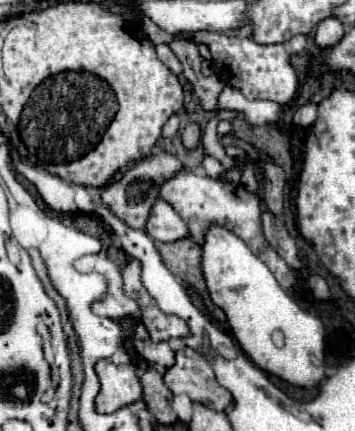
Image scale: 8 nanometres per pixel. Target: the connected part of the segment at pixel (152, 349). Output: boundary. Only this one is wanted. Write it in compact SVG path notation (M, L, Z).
M142 326L136 328L136 334L134 334L134 348L148 360L148 362L154 362L154 364L162 364L166 368L170 368L174 364L174 352L172 348L168 346L168 342L152 342L146 332L142 330Z

